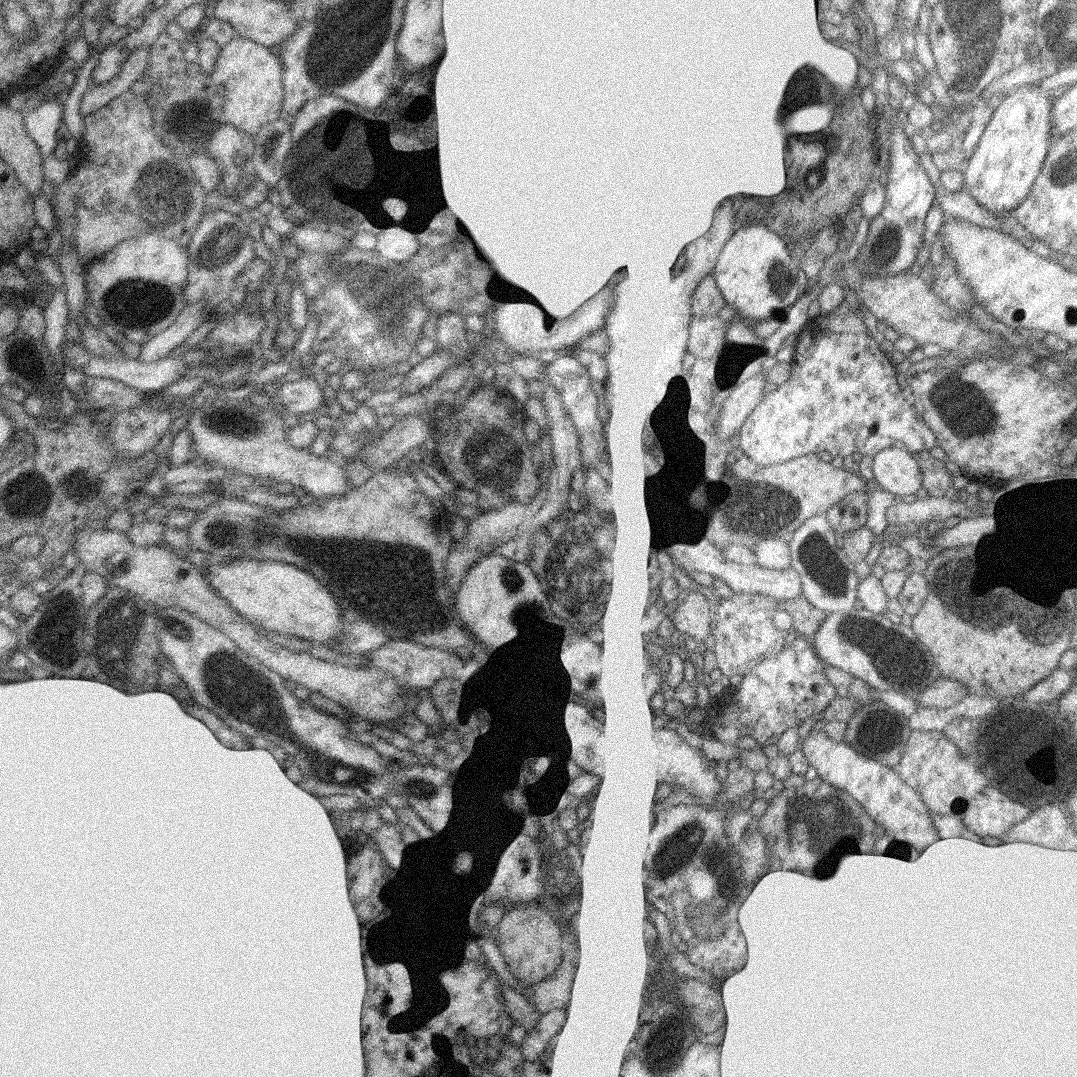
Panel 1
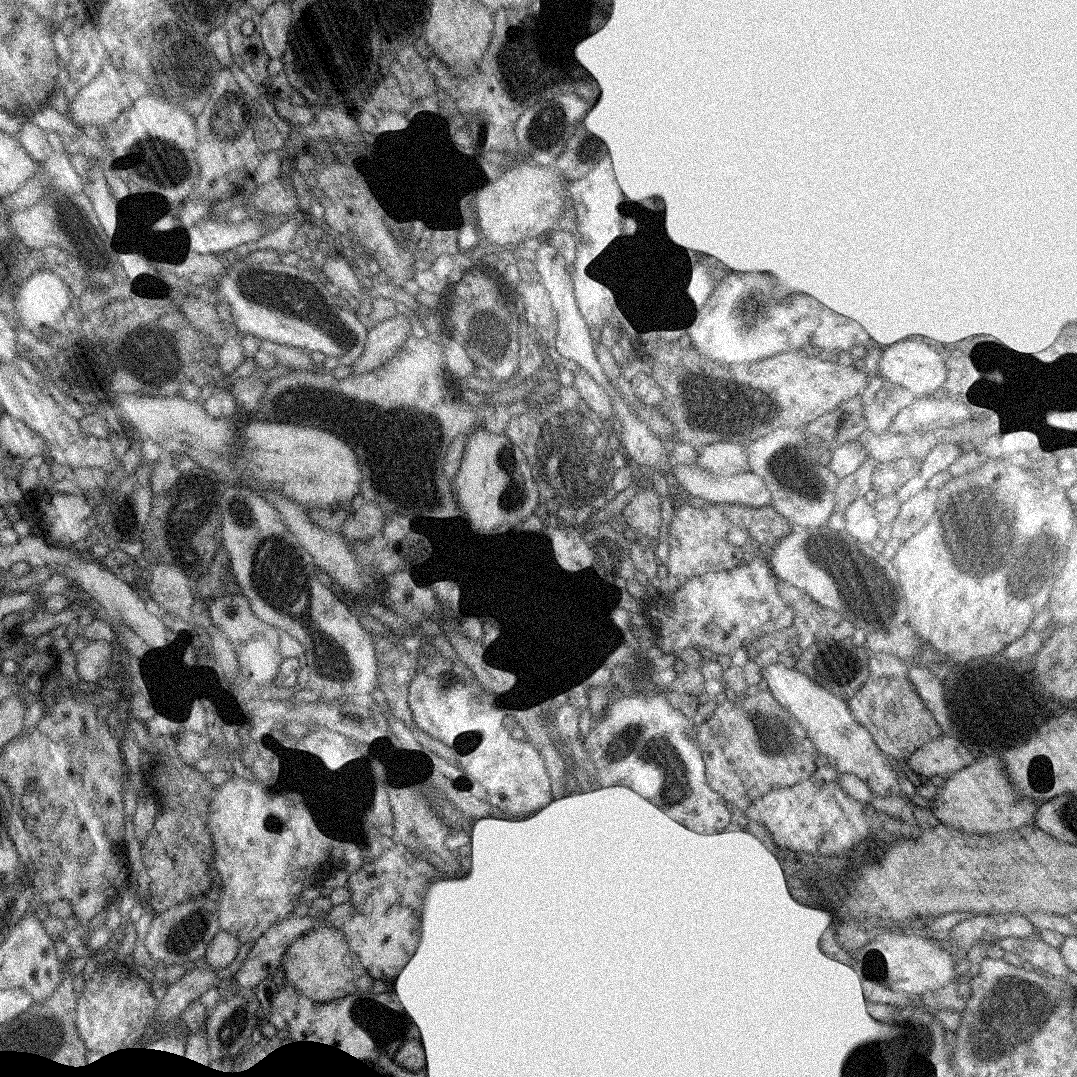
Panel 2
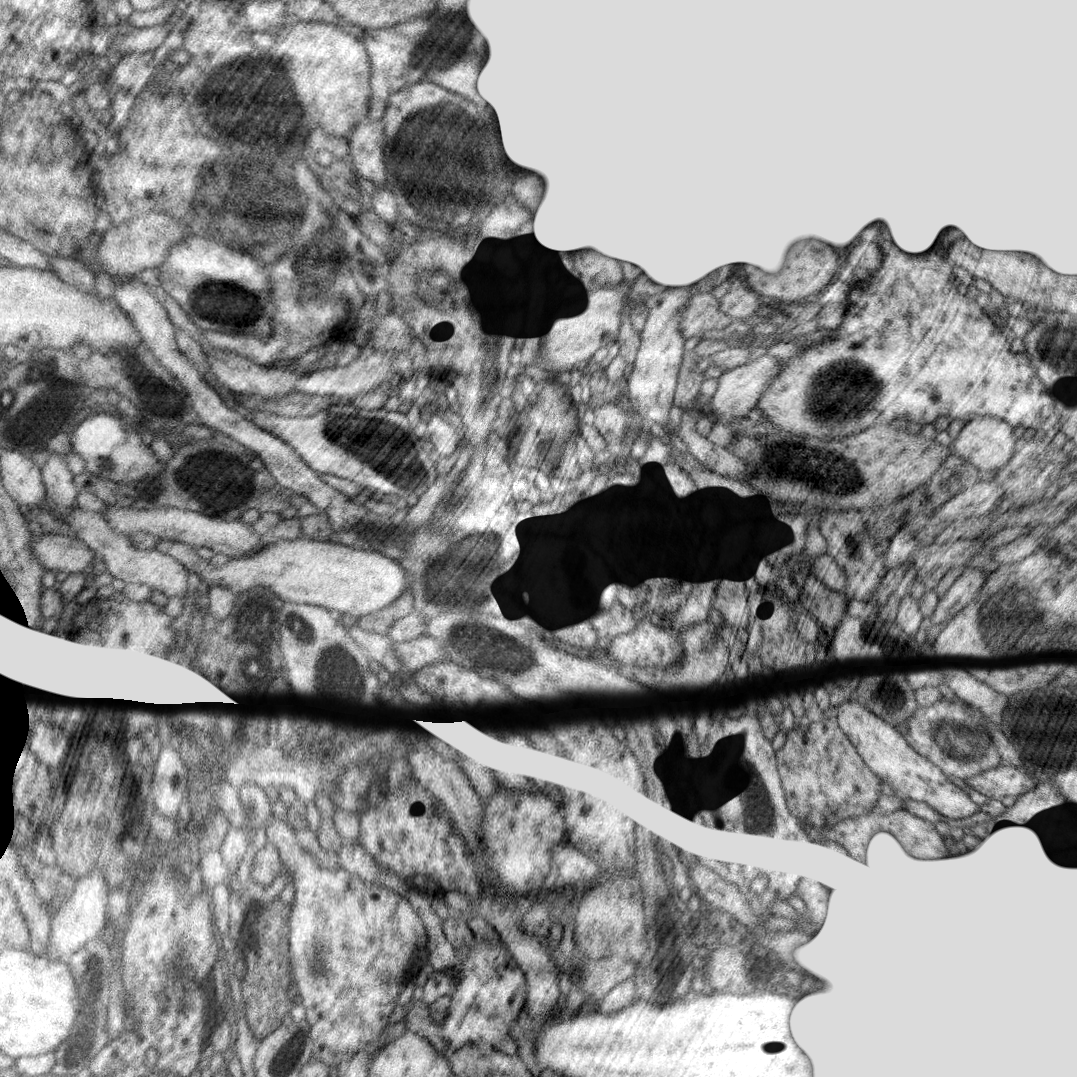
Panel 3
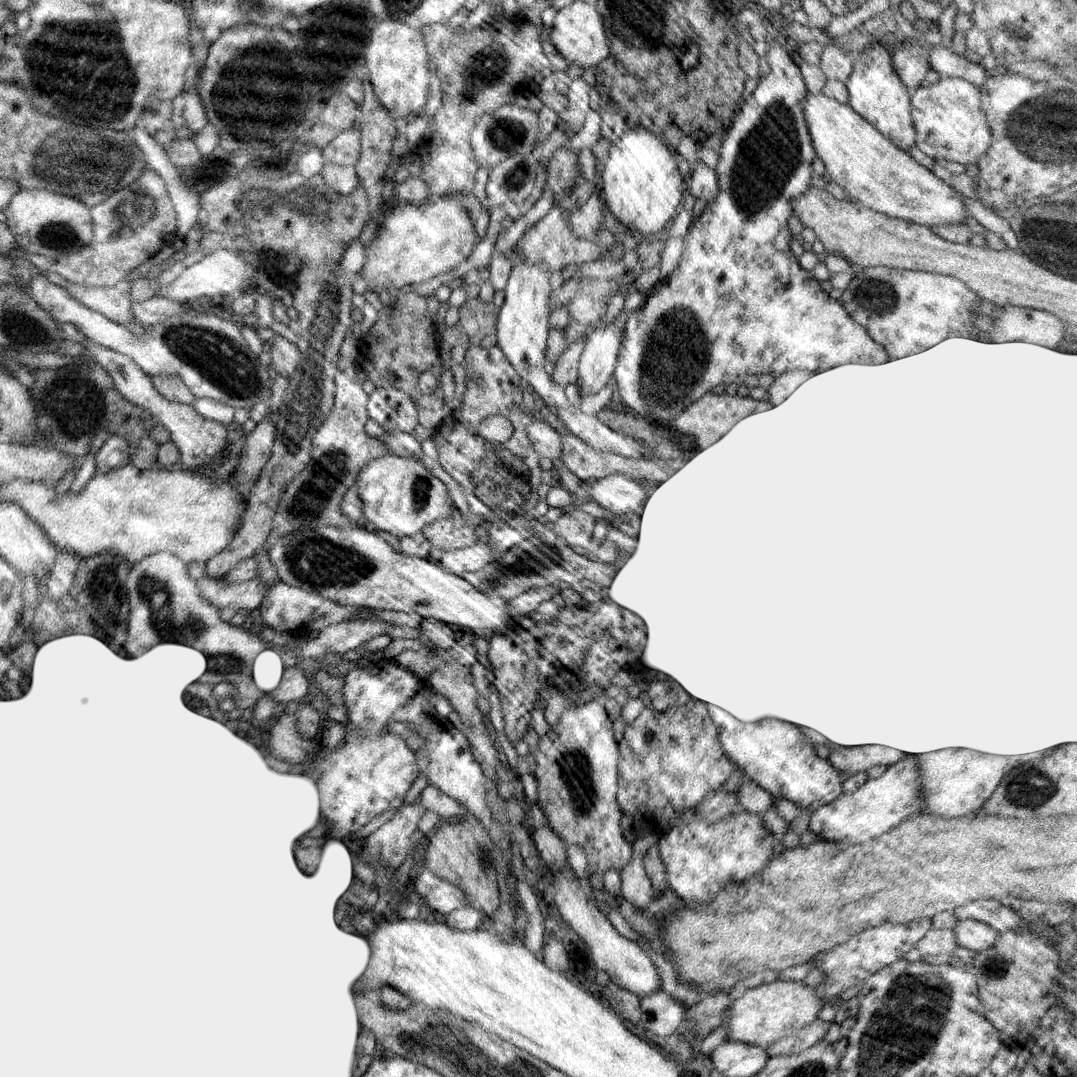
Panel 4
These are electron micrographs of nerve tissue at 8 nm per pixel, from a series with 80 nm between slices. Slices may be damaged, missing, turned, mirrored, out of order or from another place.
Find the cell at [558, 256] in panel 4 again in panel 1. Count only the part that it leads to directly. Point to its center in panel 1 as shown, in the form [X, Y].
[706, 337]

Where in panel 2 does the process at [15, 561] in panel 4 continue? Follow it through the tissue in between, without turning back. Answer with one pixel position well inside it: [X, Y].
[24, 400]

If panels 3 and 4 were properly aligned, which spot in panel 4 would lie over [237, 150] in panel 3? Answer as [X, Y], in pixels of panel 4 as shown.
[78, 113]

